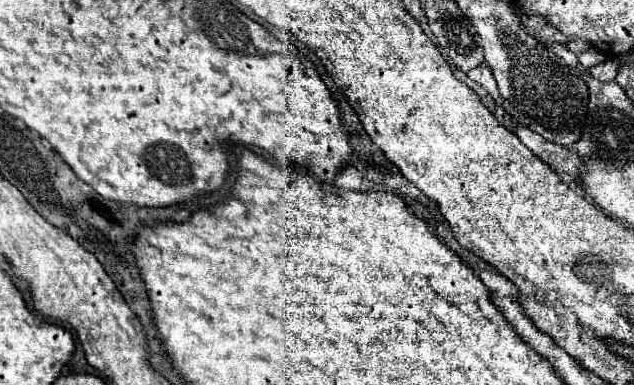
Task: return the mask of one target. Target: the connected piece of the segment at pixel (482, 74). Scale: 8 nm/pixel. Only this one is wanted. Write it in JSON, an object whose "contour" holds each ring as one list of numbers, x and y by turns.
{"contour":[[481,63,481,65,477,65,475,69,471,69,471,71,467,73,467,77,469,77,469,79,473,79,475,83,483,85,483,87,489,91,489,95,491,95,497,103,501,103,501,101,503,101,503,97,501,97,499,89,497,89,497,83,495,83,495,79,493,79,493,73,491,73,491,69,489,69,489,65,487,65,487,63]]}

